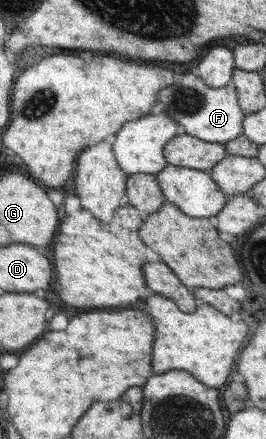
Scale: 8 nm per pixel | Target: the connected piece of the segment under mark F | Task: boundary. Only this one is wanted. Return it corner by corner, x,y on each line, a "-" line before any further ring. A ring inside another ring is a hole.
185,73
159,91
159,101
163,103
163,112
166,113
180,127
185,128
185,134
199,139
219,144
227,144
237,136
242,135
242,121
245,113
238,101
238,90
231,84
215,89
207,85
201,78
193,73

